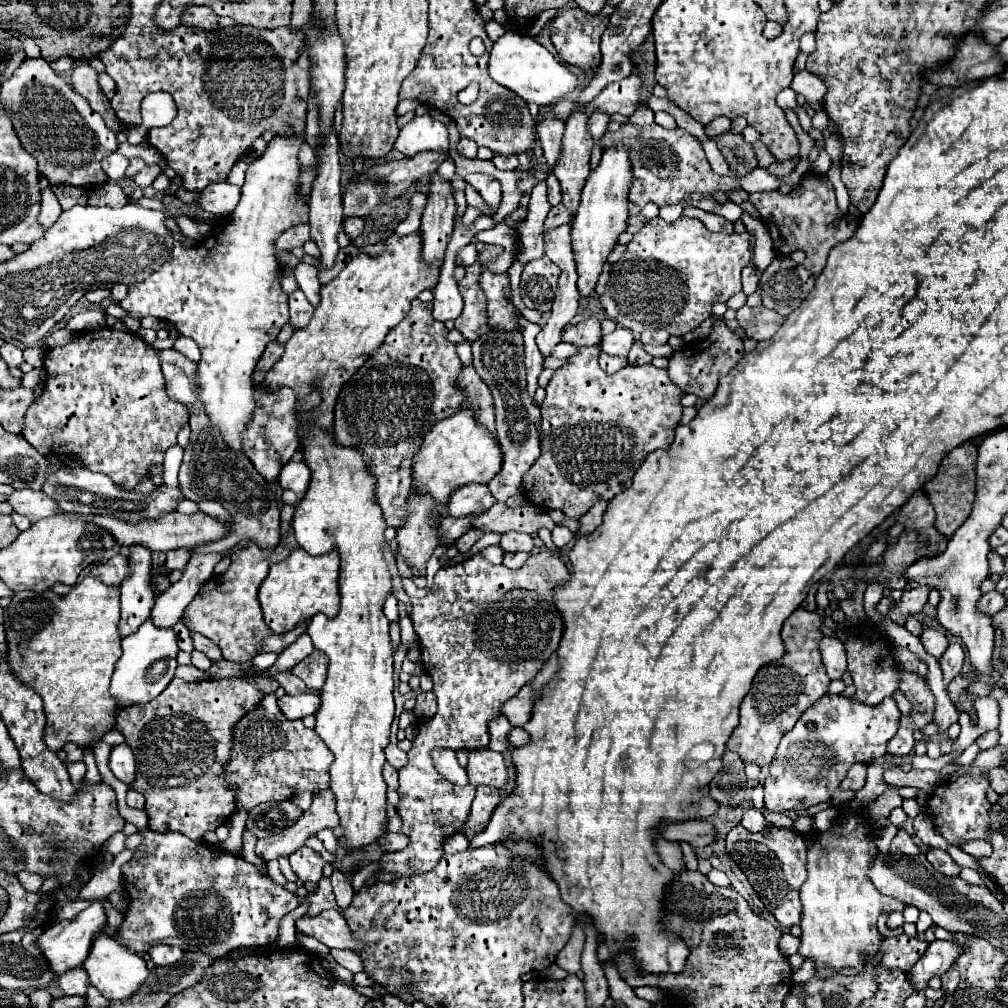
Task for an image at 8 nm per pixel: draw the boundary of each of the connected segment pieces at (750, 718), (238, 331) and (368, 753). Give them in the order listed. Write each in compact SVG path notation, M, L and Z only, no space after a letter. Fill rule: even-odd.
M801 607L785 621L781 631L785 655L779 661L761 667L755 675L751 691L741 701L741 721L727 741L727 751L735 751L743 761L753 761L759 767L769 765L777 751L779 739L787 731L791 731L805 709L809 709L819 697L825 695L829 677L825 673L817 647L819 639L823 637L823 633L819 631L821 623L823 621L817 613L805 611Z
M275 137L273 143L267 145L267 151L249 165L245 185L241 187L241 201L237 209L225 219L227 225L215 229L205 241L197 243L191 249L185 249L179 241L181 237L175 233L171 261L161 265L161 269L149 275L143 283L131 285L127 297L119 303L127 313L165 319L173 323L181 335L193 335L197 339L197 345L201 347L201 361L197 363L197 395L205 415L219 429L227 449L235 455L243 453L241 435L247 429L247 423L251 423L251 415L255 411L253 369L263 355L267 341L273 341L279 335L281 327L289 321L287 295L281 291L281 269L275 261L273 243L281 231L307 221L307 203L299 203L297 197L299 147L301 139ZM187 327L197 327L197 333L189 331Z
M319 429L305 433L301 449L311 469L311 485L293 515L297 543L312 556L337 547L341 557L339 613L335 617L327 617L325 613L315 615L307 625L307 633L315 649L323 651L329 659L321 707L315 713L315 731L335 755L329 767L331 791L337 803L345 851L353 855L387 833L387 783L381 769L395 711L393 649L389 621L383 615L383 601L391 593L391 575L381 553L387 523L375 503L375 477L365 471L359 451L335 445L333 435Z

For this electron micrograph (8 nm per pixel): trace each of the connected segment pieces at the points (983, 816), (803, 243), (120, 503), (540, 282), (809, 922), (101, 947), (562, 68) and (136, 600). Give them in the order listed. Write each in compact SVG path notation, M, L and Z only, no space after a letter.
M991 747L987 751L981 751L977 759L971 763L971 773L961 775L955 781L943 783L937 787L927 805L927 813L931 815L937 831L953 845L959 845L961 841L969 839L985 839L989 831L989 801L985 797L985 791L989 789L989 779L987 779L987 769L991 767L1001 767L1003 765L1003 747Z
M815 175L801 179L799 193L781 195L779 191L763 191L763 193L753 193L749 197L749 201L757 207L761 219L767 223L771 237L777 239L775 251L781 255L789 255L795 249L803 249L807 253L807 259L803 265L813 275L819 275L821 269L825 267L829 249L833 245L849 239L859 223L853 215L839 213L837 203L835 203L833 185L817 179Z
M61 467L43 485L43 493L49 495L63 511L73 511L81 515L107 515L113 519L125 519L127 523L139 523L143 519L159 519L177 509L179 499L183 499L181 487L155 487L151 493L125 491L117 487L111 477L103 473L87 471L87 467Z
M545 255L541 259L529 261L523 267L521 285L519 285L519 293L525 307L537 309L541 313L549 313L559 275L561 275L561 269Z
M849 813L841 817L841 823L835 823L827 831L813 831L809 835L809 849L807 849L807 881L801 885L801 947L799 953L803 957L809 957L817 971L847 971L847 973L859 973L863 969L863 963L867 961L867 955L875 953L883 935L877 929L879 915L889 915L893 911L903 911L905 905L899 903L895 897L887 897L875 889L871 879L867 877L867 871L871 869L871 863L877 855L875 845L875 833L871 823L863 815Z
M99 933L99 937L93 941L93 947L91 947L89 957L85 959L83 967L91 979L91 985L97 987L99 993L103 997L107 997L109 1001L123 1001L123 999L135 995L135 991L139 991L139 987L149 977L149 969L145 965L145 959L141 955L129 951L127 947L119 945L107 933Z
M507 31L495 41L489 57L489 75L499 85L515 91L527 103L537 103L539 107L559 101L579 85L579 77L567 65L559 63L539 41L515 31Z
M143 545L129 547L129 575L121 583L121 637L131 635L151 615L155 591L151 585L151 549Z

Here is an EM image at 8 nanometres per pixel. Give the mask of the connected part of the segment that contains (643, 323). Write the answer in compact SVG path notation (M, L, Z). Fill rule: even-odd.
M655 217L645 223L633 239L627 243L625 253L617 263L611 265L609 283L601 299L601 309L609 319L619 323L625 329L631 329L635 335L651 329L667 329L671 335L685 335L711 317L711 307L717 301L727 301L733 293L741 291L741 269L749 265L751 233L713 233L699 219L679 217L673 223L665 223Z

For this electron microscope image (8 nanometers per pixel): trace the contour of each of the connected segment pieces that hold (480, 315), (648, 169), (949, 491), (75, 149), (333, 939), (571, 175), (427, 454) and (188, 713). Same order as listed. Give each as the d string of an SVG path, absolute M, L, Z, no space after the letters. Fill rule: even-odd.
M473 263L471 267L467 267L465 277L459 281L459 291L465 299L465 309L455 319L455 329L459 329L463 337L469 341L475 341L489 331L487 315L485 315L485 295L477 285L479 273L481 273L481 267Z
M639 105L635 109L635 113L631 115L631 119L621 125L621 129L617 133L607 131L601 139L601 147L607 147L607 141L623 141L631 147L631 165L633 165L633 181L631 181L631 191L629 191L629 201L645 207L647 203L655 203L657 207L665 207L665 205L677 205L687 201L689 195L693 193L701 193L701 195L709 195L713 197L719 205L729 203L729 193L741 189L739 185L739 177L745 177L747 173L751 173L757 167L757 157L753 151L753 145L747 143L743 139L741 133L731 133L727 131L720 136L713 137L723 157L729 163L729 169L733 171L733 177L721 177L717 175L709 161L705 159L705 151L701 147L701 141L687 133L681 127L675 129L665 129L659 127L653 121L653 111L645 105ZM739 147L739 151L735 154L732 148Z
M963 443L941 461L937 475L923 487L937 513L935 529L945 537L951 537L971 515L975 503L975 479L977 479L975 463L977 463L977 447L973 443Z
M27 57L23 65L15 69L15 75L1 85L1 97L7 111L11 111L21 145L39 161L39 175L45 177L49 185L71 183L71 187L89 189L107 183L101 159L117 151L117 135L47 61Z
M335 909L323 911L317 917L301 917L295 921L295 927L301 933L319 939L331 949L349 949L361 953L365 947L361 939L355 939L355 935L351 935L351 929L347 927L341 911Z
M573 113L571 119L565 121L563 149L559 155L559 163L553 171L561 183L563 205L571 211L571 215L577 211L581 189L591 171L589 157L593 143L589 139L585 125L587 125L587 115L581 113Z
M461 407L455 415L435 423L431 431L425 435L421 451L413 461L413 481L419 487L433 495L437 503L445 503L451 491L465 483L489 483L503 463L503 455L499 451L499 443L493 431L487 431L475 417L475 407Z
M253 673L243 677L205 679L195 683L173 677L169 687L155 699L151 699L151 703L131 705L119 711L117 729L147 729L147 735L139 735L139 755L135 755L137 777L133 789L145 795L145 811L149 815L151 831L175 831L199 841L207 831L215 831L219 823L223 825L227 821L227 817L237 807L237 787L231 787L225 777L225 767L231 761L235 721L247 715L247 711L253 711L261 703L261 699L275 693L277 687L279 685L275 679Z

